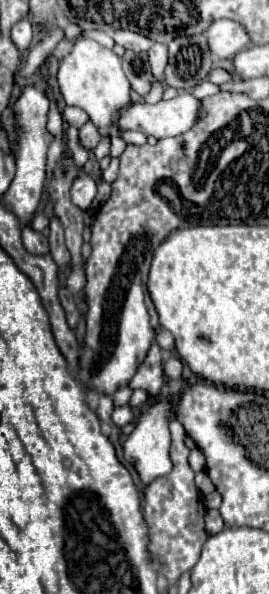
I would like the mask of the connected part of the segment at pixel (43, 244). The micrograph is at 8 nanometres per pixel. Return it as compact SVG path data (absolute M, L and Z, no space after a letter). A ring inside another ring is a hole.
M30 227L22 229L22 243L24 243L26 251L32 253L32 255L46 255L50 251L48 249L48 239L42 233L32 231Z

